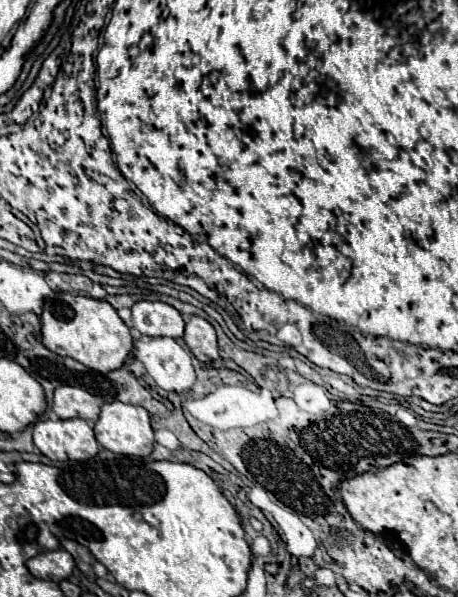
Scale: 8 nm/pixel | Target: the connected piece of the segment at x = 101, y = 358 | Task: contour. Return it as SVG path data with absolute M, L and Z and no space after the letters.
M56 292L54 298L46 300L40 320L44 336L42 342L46 348L60 356L74 358L96 372L108 374L112 370L118 370L122 368L124 360L132 356L134 338L130 334L130 328L106 300L94 300L82 294L74 296L66 292Z

